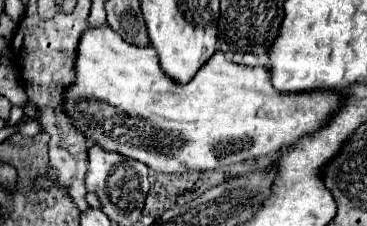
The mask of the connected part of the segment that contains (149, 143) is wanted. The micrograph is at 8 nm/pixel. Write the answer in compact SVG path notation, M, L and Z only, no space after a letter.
M110 26L88 28L82 34L76 56L76 84L64 96L64 110L90 142L100 142L106 150L116 150L164 174L212 170L278 152L282 146L290 146L304 134L318 130L338 104L340 98L332 92L276 94L264 66L250 68L236 64L220 52L194 74L192 82L178 84L160 68L158 54L152 46L128 46Z

